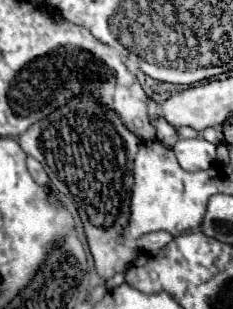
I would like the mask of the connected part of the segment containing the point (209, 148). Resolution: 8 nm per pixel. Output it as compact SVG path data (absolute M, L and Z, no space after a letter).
M200 137L178 139L172 149L176 153L180 167L186 171L210 169L216 163L216 145L212 145Z

